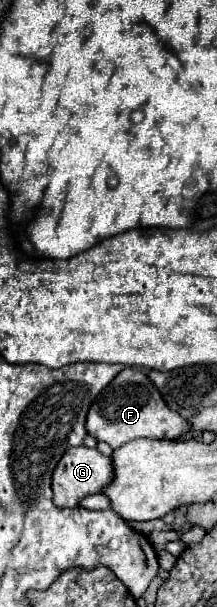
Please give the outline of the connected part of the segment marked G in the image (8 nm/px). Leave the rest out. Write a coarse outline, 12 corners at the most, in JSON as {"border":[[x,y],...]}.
{"border":[[67,448],[53,472],[53,502],[75,508],[103,492],[113,476],[109,456]]}

